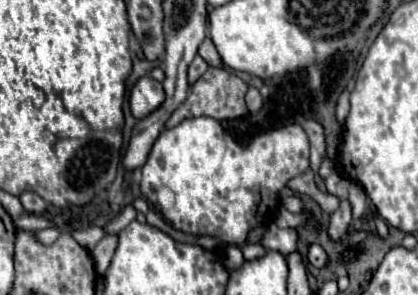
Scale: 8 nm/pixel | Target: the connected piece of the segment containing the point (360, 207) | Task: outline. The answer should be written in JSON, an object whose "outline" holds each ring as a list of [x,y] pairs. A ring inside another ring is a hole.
{"outline":[[[356,182],[350,183],[349,199],[351,199],[353,219],[361,217],[367,209],[367,196],[362,187]]]}

